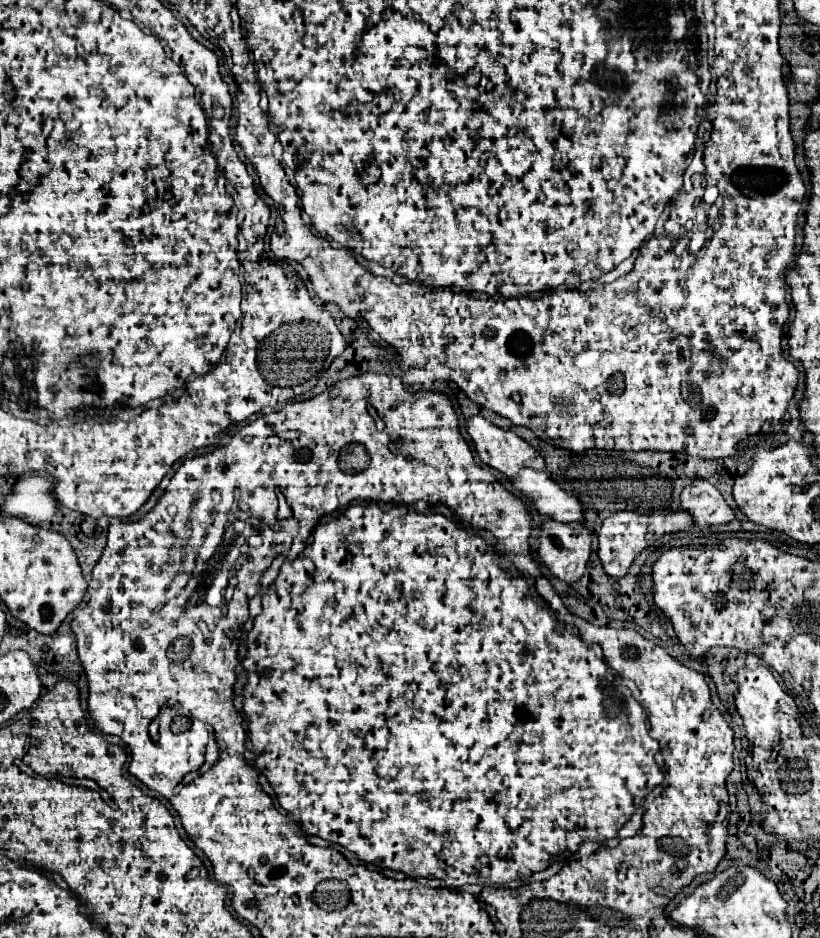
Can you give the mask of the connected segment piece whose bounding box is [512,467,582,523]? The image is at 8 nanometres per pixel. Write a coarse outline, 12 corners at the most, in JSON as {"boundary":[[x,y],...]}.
{"boundary":[[532,467],[512,479],[542,517],[582,521],[580,501]]}

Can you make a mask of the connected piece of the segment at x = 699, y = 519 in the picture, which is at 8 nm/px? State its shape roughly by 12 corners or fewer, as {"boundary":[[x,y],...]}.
{"boundary":[[696,477],[680,505],[698,527],[728,523],[734,511],[708,479]]}

